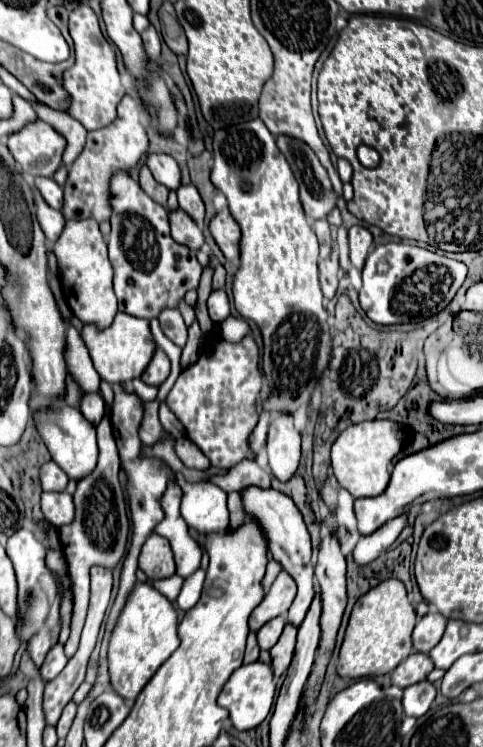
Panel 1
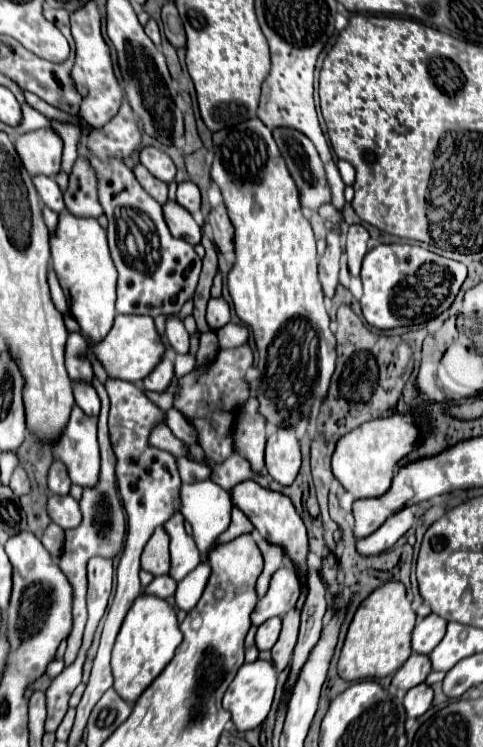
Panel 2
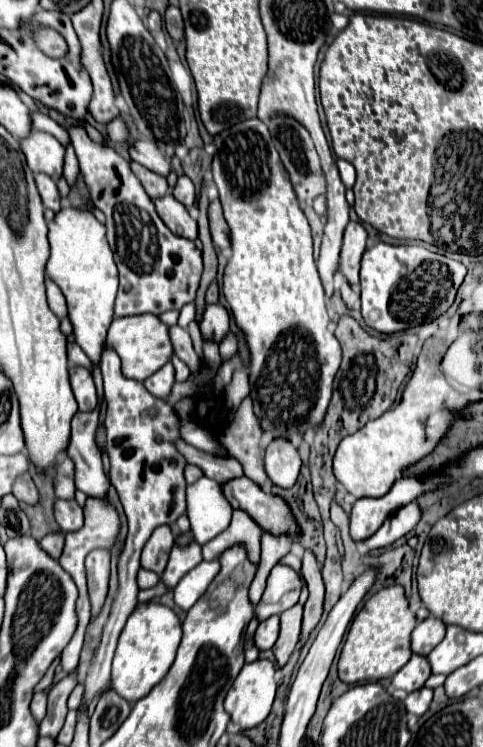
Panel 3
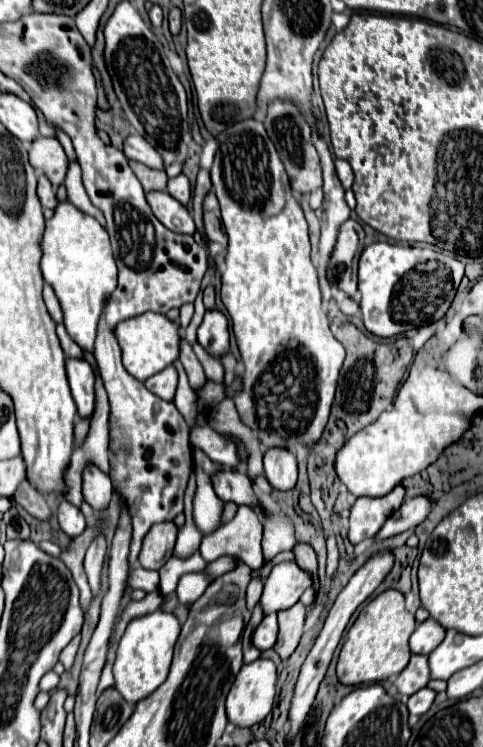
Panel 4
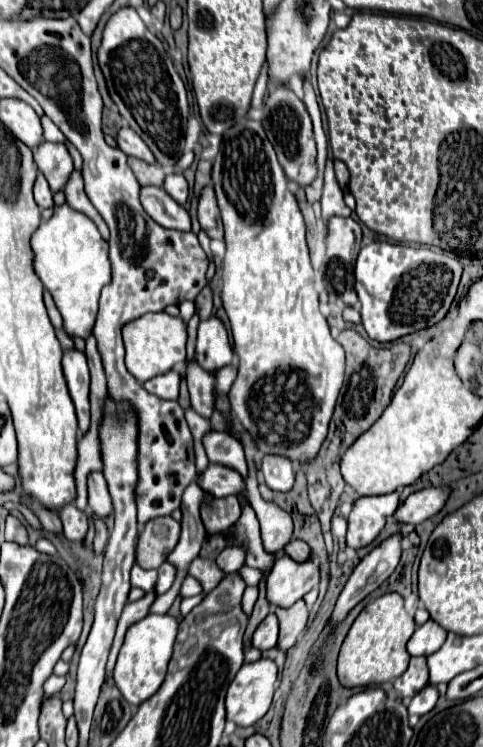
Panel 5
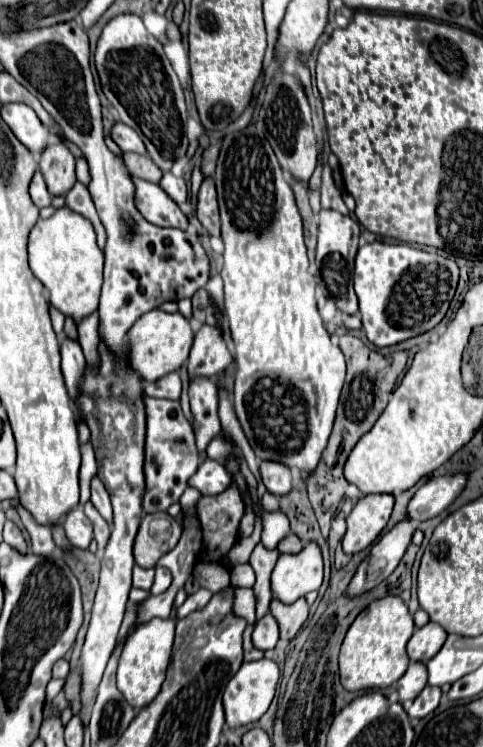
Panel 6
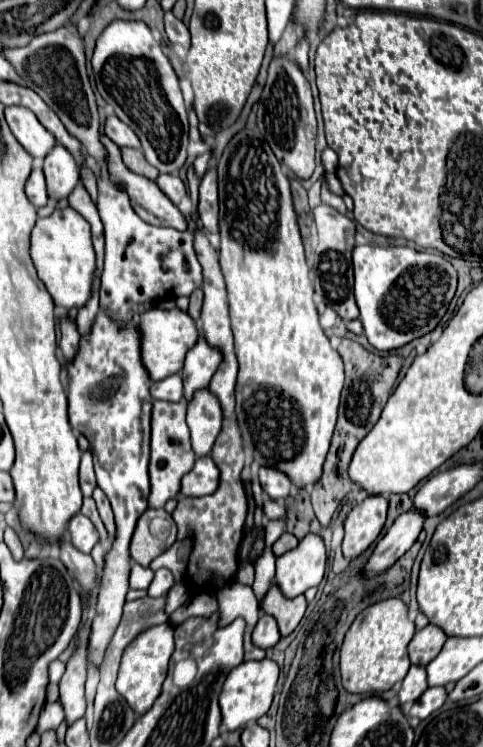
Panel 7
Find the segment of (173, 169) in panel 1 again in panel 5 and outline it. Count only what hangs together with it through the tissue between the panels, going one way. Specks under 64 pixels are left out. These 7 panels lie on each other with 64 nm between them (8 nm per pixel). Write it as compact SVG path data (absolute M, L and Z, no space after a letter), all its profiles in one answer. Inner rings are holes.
M122 128L120 132L118 132L118 148L124 152L124 154L128 154L128 156L134 156L134 158L140 158L140 160L144 160L144 162L148 162L148 164L156 164L156 158L154 158L154 154L152 154L152 150L146 146L146 142L134 132L134 130L130 130L130 128Z

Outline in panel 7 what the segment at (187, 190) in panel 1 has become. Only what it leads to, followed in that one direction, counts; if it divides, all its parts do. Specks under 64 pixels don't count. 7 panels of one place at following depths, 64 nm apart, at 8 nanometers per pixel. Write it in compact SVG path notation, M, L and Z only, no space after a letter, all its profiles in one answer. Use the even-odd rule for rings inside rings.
M160 174L156 184L160 186L160 190L174 202L174 204L180 204L180 200L186 196L186 186L184 182L180 180L180 176L174 176L174 174Z

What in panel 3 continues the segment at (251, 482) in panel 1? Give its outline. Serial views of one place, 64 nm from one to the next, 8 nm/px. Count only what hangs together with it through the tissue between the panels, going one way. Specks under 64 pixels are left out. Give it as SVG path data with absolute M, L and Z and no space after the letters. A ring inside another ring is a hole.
M174 440L174 446L176 450L186 458L188 464L196 464L204 470L204 474L212 480L216 480L218 484L226 484L230 482L232 478L240 478L244 476L244 470L242 470L242 464L232 458L232 456L226 456L226 458L216 458L208 452L200 452L196 450L194 446L186 444L184 440Z

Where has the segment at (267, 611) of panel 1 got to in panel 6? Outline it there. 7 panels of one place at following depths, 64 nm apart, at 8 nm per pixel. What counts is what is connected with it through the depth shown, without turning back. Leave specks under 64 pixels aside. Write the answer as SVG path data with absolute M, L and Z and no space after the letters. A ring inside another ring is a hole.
M306 544L304 552L292 556L292 554L280 554L276 568L272 572L272 596L280 600L282 604L292 604L294 600L306 596L310 590L318 590L322 584L322 554L316 544Z

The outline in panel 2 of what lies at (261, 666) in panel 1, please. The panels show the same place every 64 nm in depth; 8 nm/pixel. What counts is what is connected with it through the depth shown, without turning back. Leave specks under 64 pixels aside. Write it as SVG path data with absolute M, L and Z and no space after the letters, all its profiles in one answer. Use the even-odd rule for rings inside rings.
M256 660L252 664L242 664L242 668L238 670L236 678L232 680L222 698L222 706L232 714L232 722L238 730L252 730L266 720L274 700L274 690L276 690L276 670L272 668L270 662Z

